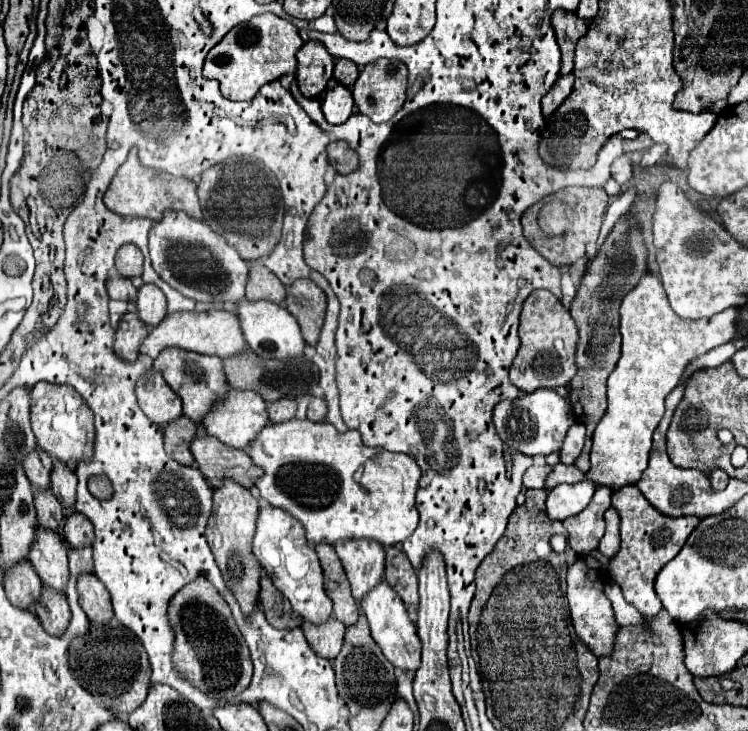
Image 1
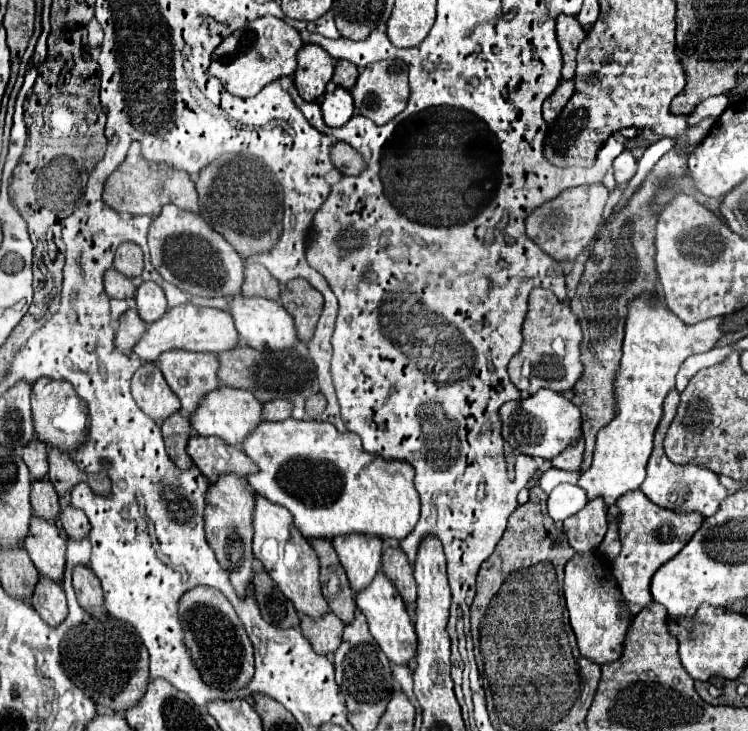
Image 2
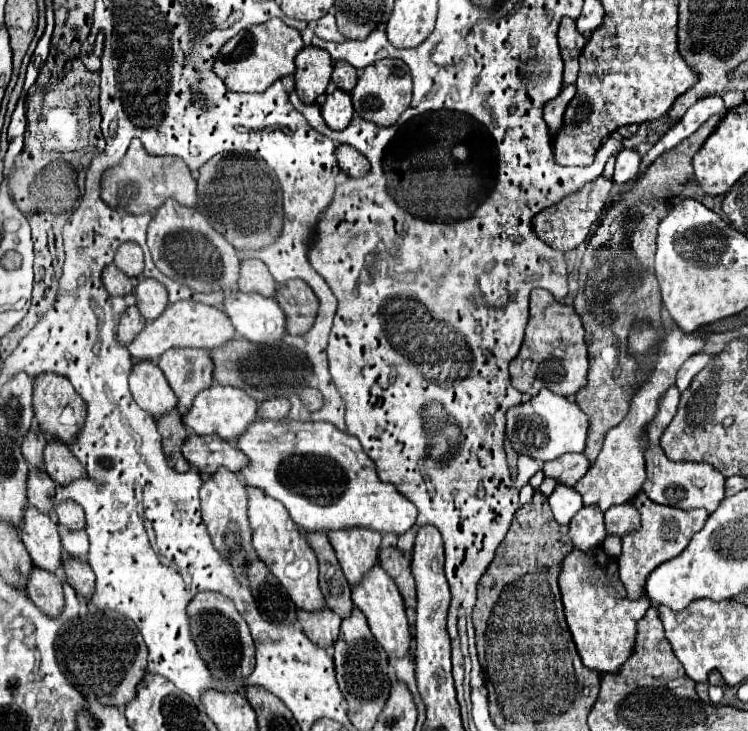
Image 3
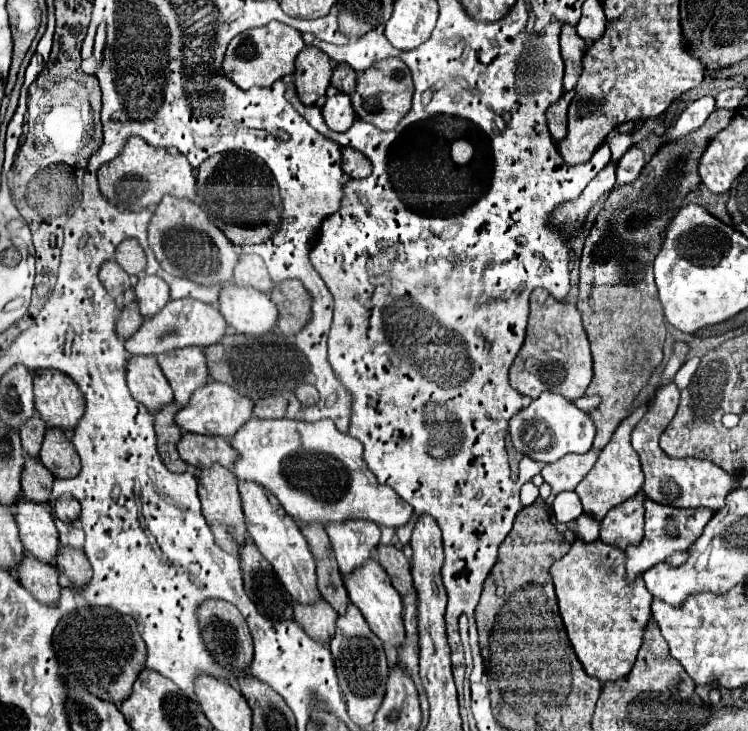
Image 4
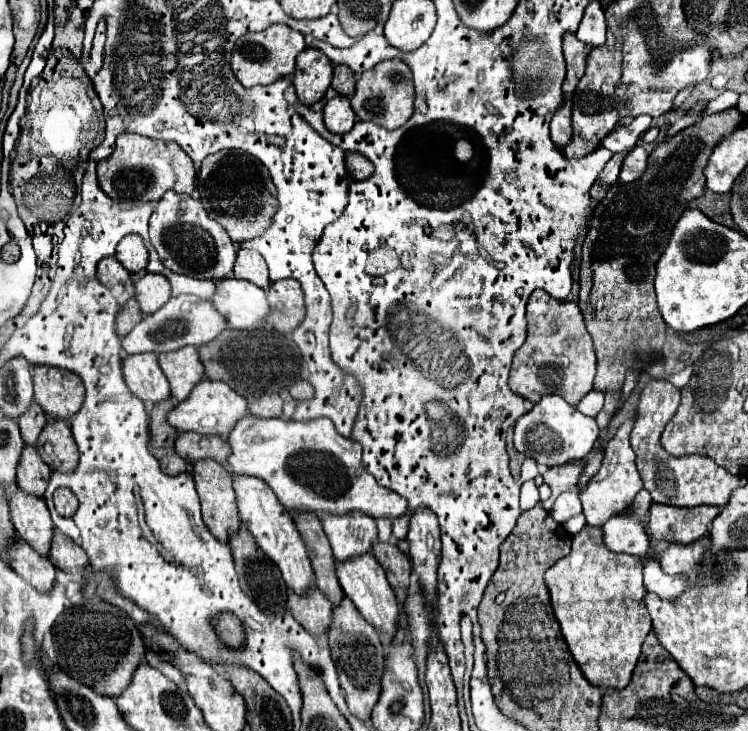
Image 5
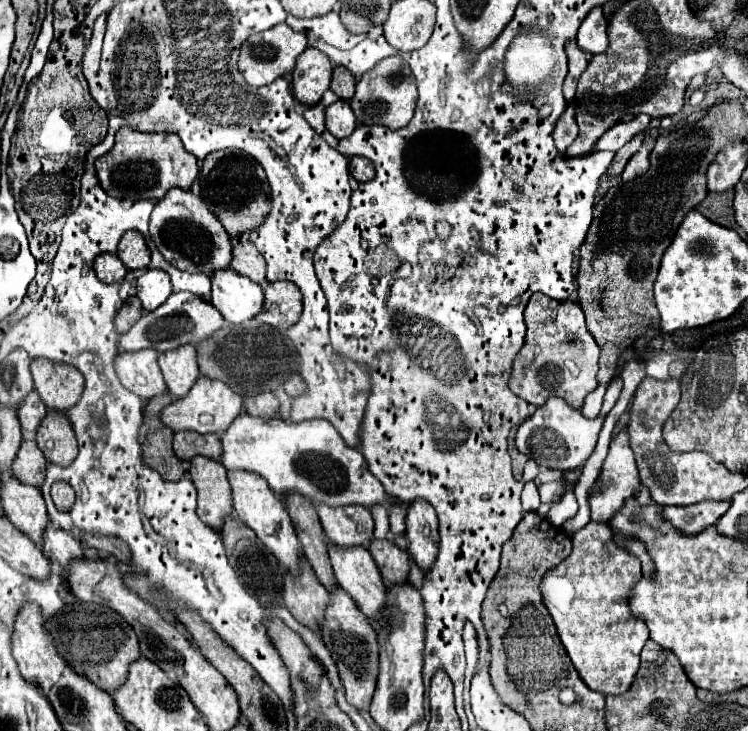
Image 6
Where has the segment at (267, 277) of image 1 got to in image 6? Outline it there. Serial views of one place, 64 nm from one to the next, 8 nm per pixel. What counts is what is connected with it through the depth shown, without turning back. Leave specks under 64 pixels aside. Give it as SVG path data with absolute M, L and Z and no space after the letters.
M234 240L230 268L242 276L248 276L250 280L262 286L266 284L266 262L264 262L264 256L258 252L258 248L254 248L252 242Z

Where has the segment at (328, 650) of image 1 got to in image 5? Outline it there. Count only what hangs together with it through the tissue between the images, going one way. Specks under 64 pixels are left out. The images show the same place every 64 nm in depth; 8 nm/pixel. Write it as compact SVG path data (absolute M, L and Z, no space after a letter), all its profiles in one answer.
M312 586L308 596L298 596L290 592L288 596L288 608L292 616L310 632L310 634L326 634L328 632L328 622L332 618L332 602L324 598L324 594Z

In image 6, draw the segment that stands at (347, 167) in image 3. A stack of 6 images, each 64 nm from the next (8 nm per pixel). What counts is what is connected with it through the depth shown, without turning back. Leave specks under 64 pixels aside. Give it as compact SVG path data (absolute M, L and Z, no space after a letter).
M356 156L356 158L350 160L350 174L358 182L368 182L368 180L372 180L376 176L376 170L374 170L374 166L372 166L372 162L368 158Z

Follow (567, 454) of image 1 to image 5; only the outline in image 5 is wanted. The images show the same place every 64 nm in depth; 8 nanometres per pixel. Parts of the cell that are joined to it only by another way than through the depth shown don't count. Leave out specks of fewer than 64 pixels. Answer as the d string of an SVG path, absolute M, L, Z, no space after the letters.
M578 460L578 462L568 462L564 466L554 466L550 468L546 474L544 474L544 482L550 484L552 488L552 496L548 502L544 502L544 510L550 510L552 504L554 504L554 498L566 490L576 490L576 484L580 480L580 474L582 474L582 468L584 468L584 460Z

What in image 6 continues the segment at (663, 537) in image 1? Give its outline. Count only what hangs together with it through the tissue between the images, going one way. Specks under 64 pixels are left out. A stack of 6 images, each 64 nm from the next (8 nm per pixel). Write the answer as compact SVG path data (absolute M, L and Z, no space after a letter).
M704 500L690 506L666 506L662 508L662 518L672 522L684 534L696 534L706 526L718 522L718 518L730 508L732 500Z

